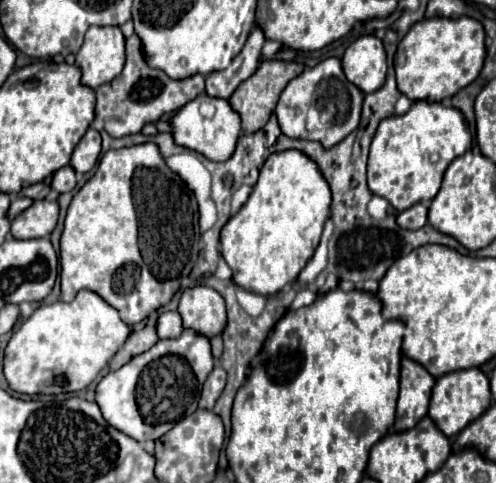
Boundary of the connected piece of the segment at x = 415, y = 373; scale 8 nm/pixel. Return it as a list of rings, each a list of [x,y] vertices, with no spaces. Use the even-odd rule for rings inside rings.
[[[406,356],[402,358],[400,396],[398,396],[394,432],[410,430],[426,416],[434,382],[436,380],[424,366]]]

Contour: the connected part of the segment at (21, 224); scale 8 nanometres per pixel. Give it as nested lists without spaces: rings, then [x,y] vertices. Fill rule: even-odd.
[[[36,200],[28,210],[24,210],[16,220],[12,220],[14,238],[44,238],[56,228],[58,222],[58,200]]]

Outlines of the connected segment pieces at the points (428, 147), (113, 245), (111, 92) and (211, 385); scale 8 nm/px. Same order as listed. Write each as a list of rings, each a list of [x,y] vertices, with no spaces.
[[[414,102],[404,116],[380,122],[368,158],[368,188],[374,196],[386,198],[398,212],[422,202],[428,204],[440,190],[448,164],[462,156],[472,144],[468,124],[460,110],[438,102]]]
[[[146,142],[110,150],[102,156],[94,176],[72,198],[60,240],[62,300],[70,302],[76,292],[92,290],[116,308],[128,326],[136,326],[150,312],[162,308],[180,290],[180,280],[192,272],[200,252],[198,204],[184,180],[176,176],[160,156],[156,144]]]
[[[136,34],[126,38],[126,64],[118,78],[94,90],[96,94],[96,118],[104,122],[104,130],[110,136],[122,138],[136,134],[144,124],[156,122],[158,118],[180,110],[184,104],[194,100],[204,92],[204,78],[200,74],[186,80],[172,80],[164,72],[154,70],[146,64],[142,54],[142,44]]]
[[[216,364],[214,370],[208,374],[208,378],[204,382],[204,390],[200,394],[198,406],[206,408],[206,410],[212,410],[212,406],[216,404],[218,396],[224,390],[224,386],[226,386],[226,372],[224,372],[224,368],[220,364]]]

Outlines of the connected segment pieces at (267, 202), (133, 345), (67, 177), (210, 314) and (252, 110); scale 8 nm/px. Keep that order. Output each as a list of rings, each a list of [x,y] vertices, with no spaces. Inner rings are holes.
[[[296,150],[270,156],[248,202],[220,234],[222,258],[232,268],[234,284],[260,296],[274,296],[286,284],[292,284],[318,246],[324,222],[330,216],[330,202],[328,184],[308,156]]]
[[[146,324],[146,326],[142,326],[140,330],[136,328],[136,330],[128,336],[128,340],[124,342],[124,346],[122,346],[122,348],[114,354],[114,358],[110,360],[110,368],[112,368],[112,370],[122,368],[122,366],[128,364],[134,356],[142,354],[144,350],[150,350],[156,342],[158,342],[156,326]]]
[[[72,166],[60,168],[52,178],[52,188],[56,192],[70,192],[76,186],[76,172]]]
[[[208,286],[188,288],[180,298],[178,312],[182,316],[182,326],[200,336],[214,338],[226,328],[224,298]]]
[[[264,60],[260,64],[260,68],[256,70],[256,74],[252,78],[248,78],[246,82],[242,82],[236,92],[230,96],[230,106],[240,114],[240,120],[242,120],[242,132],[244,134],[252,134],[256,130],[260,130],[270,114],[274,112],[276,108],[276,102],[282,94],[282,90],[286,88],[286,84],[296,78],[300,72],[304,70],[302,64],[296,64],[296,62],[280,62],[280,60]]]

